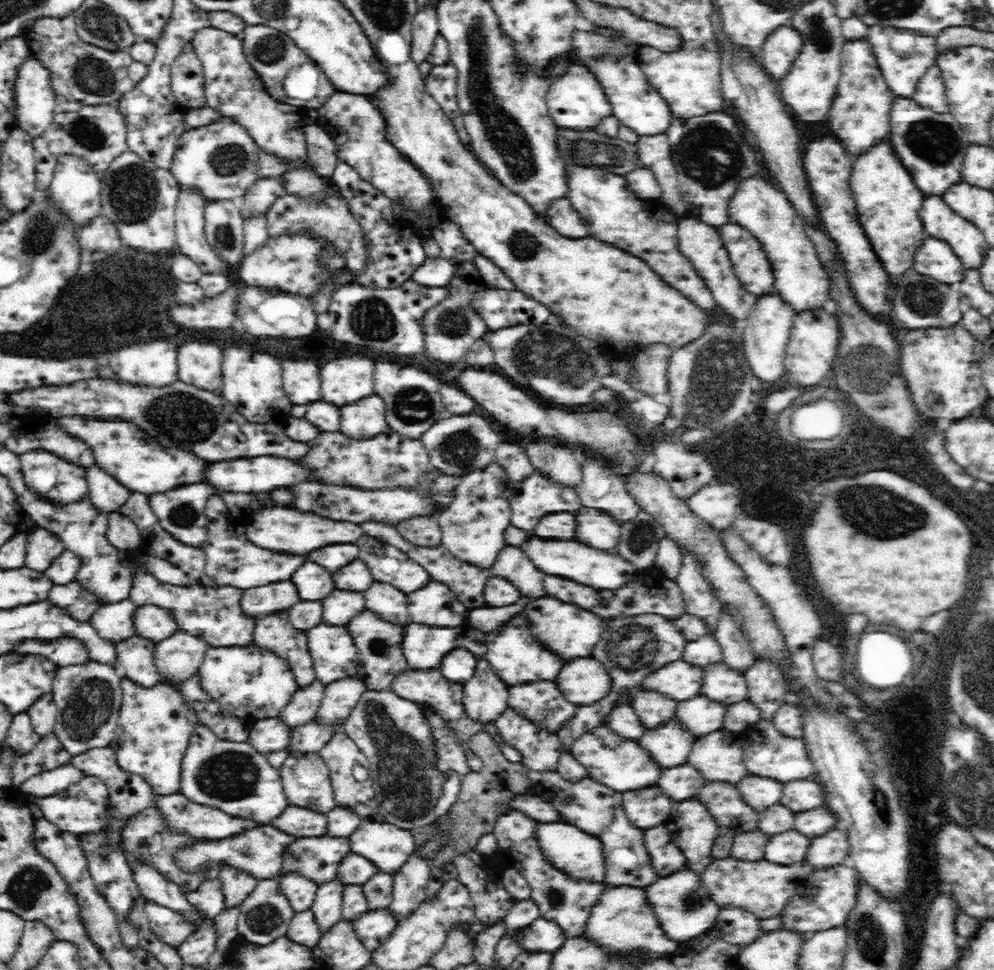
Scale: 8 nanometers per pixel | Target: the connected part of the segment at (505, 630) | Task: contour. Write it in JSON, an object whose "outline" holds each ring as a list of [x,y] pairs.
{"outline":[[[516,614],[506,622],[504,626],[500,625],[498,630],[486,633],[486,660],[490,663],[492,670],[510,686],[524,684],[526,682],[536,681],[554,681],[556,676],[561,673],[567,662],[561,654],[554,654],[552,650],[544,648],[536,638],[534,638],[531,622],[526,622],[527,614]]]}

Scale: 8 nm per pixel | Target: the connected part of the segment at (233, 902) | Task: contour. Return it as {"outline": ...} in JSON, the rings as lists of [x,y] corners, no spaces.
{"outline":[[[223,863],[218,868],[218,876],[223,884],[226,906],[238,907],[244,899],[256,888],[259,879],[245,870]]]}

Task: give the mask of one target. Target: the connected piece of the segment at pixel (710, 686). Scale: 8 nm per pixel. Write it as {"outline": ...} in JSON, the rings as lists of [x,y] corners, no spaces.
{"outline":[[[723,660],[703,667],[701,695],[730,705],[746,700],[748,683],[745,673],[734,670]]]}

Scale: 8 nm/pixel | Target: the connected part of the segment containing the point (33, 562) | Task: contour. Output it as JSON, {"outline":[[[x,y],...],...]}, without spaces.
{"outline":[[[36,527],[27,532],[26,564],[32,570],[45,572],[54,558],[66,549],[66,545],[50,530]]]}

